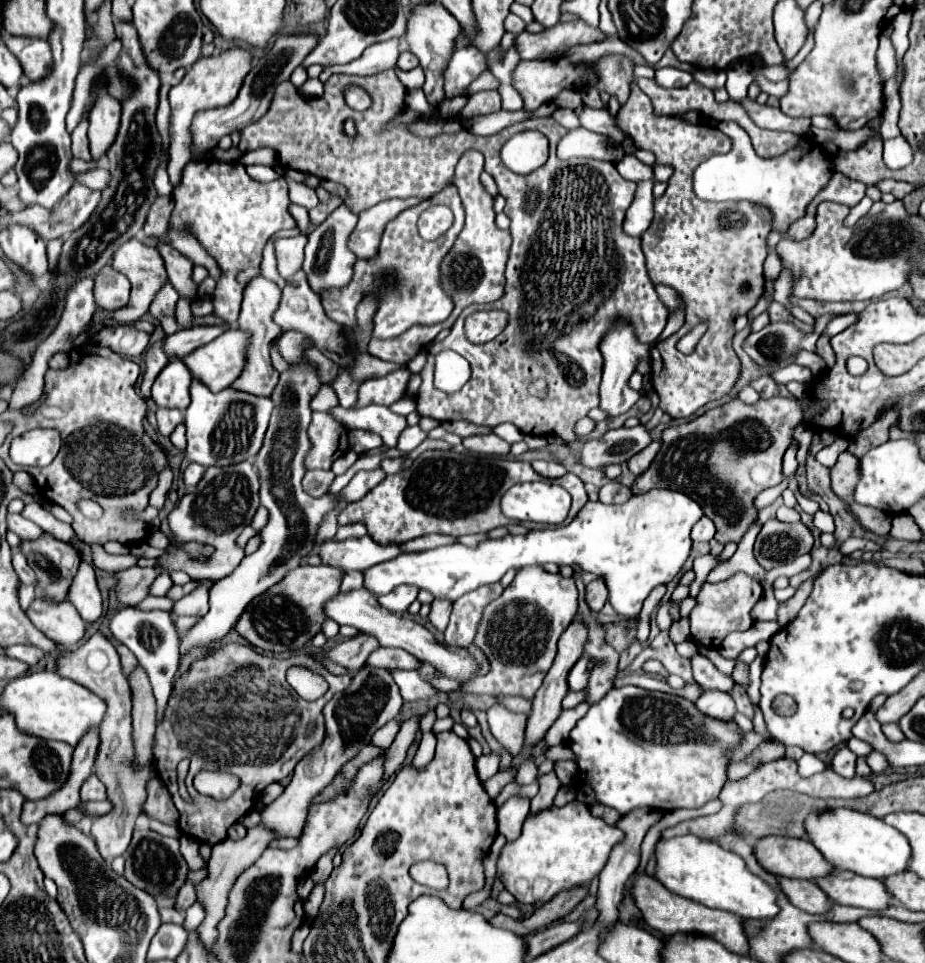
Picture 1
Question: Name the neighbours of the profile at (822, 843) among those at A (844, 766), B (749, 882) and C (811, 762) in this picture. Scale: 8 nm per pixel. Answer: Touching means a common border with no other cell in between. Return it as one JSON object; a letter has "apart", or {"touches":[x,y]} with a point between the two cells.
{"A":"apart","B":"apart","C":"apart"}

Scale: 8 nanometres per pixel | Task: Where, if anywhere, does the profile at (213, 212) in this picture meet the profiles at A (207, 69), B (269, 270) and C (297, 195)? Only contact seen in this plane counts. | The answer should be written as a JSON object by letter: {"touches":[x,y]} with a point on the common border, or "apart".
{"A":{"touches":[182,171]},"B":{"touches":[261,255]},"C":{"touches":[287,192]}}

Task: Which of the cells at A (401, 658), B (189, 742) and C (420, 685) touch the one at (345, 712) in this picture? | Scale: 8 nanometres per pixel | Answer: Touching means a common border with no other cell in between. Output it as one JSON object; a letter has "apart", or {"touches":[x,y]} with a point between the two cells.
{"A":{"touches":[377,667]},"B":{"touches":[324,723]},"C":{"touches":[396,684]}}

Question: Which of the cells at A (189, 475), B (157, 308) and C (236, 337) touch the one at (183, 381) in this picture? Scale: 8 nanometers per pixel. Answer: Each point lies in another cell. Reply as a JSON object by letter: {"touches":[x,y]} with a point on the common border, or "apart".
{"A":"apart","B":"apart","C":{"touches":[186,366]}}

